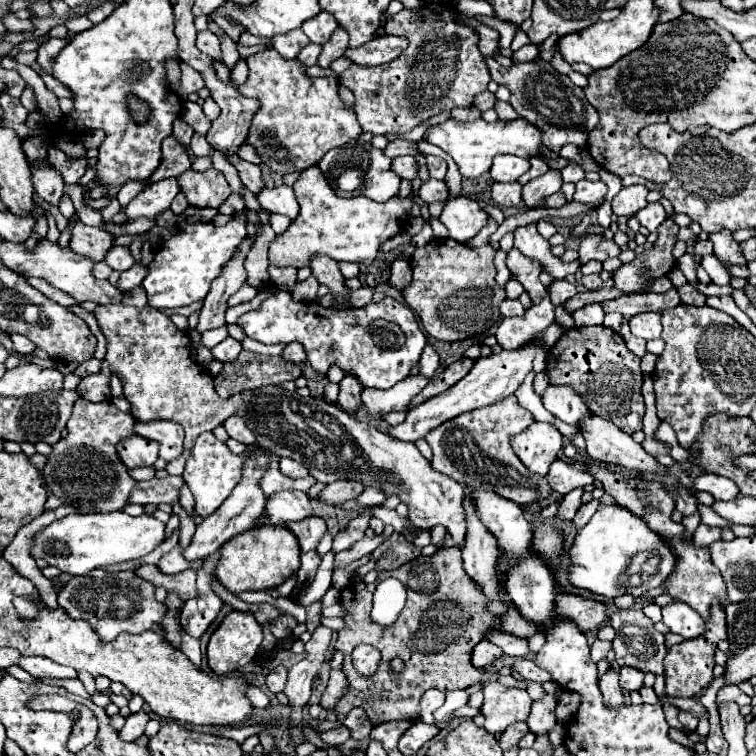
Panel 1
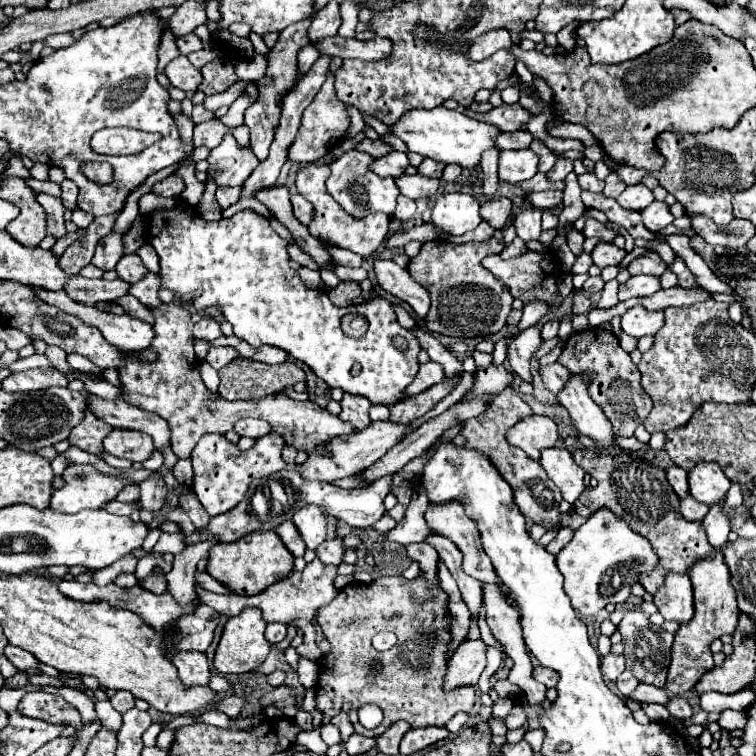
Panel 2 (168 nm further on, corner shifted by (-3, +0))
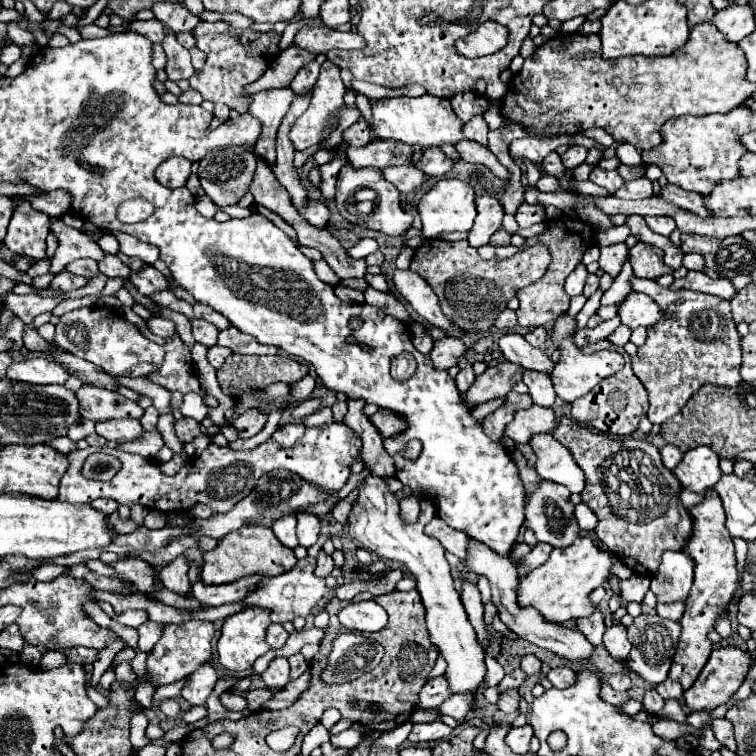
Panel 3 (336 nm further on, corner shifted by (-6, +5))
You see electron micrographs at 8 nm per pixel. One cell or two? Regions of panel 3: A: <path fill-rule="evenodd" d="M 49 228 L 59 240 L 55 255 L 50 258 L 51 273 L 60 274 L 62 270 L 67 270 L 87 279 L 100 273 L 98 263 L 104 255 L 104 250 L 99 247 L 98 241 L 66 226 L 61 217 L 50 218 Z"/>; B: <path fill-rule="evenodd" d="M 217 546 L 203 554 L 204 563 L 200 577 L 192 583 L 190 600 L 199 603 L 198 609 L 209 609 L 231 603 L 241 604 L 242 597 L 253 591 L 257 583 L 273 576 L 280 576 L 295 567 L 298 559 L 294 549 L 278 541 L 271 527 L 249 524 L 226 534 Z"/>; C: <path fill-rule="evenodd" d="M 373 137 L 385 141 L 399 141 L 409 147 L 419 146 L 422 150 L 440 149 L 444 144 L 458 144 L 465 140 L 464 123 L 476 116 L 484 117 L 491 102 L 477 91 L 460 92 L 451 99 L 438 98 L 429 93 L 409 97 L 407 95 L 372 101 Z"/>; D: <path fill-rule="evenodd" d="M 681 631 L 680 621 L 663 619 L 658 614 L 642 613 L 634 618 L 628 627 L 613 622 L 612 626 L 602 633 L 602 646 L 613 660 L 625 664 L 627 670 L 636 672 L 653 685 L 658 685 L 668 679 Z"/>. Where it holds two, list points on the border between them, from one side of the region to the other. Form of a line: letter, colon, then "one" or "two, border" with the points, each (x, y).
A: two, border (98, 262), (90, 258), (78, 258), (69, 262), (64, 269)
B: two, border (264, 577), (255, 574), (219, 584), (207, 584), (198, 578)
C: two, border (450, 99), (449, 103), (452, 109), (463, 123)
D: two, border (626, 627), (626, 636), (631, 644), (631, 649), (625, 663)

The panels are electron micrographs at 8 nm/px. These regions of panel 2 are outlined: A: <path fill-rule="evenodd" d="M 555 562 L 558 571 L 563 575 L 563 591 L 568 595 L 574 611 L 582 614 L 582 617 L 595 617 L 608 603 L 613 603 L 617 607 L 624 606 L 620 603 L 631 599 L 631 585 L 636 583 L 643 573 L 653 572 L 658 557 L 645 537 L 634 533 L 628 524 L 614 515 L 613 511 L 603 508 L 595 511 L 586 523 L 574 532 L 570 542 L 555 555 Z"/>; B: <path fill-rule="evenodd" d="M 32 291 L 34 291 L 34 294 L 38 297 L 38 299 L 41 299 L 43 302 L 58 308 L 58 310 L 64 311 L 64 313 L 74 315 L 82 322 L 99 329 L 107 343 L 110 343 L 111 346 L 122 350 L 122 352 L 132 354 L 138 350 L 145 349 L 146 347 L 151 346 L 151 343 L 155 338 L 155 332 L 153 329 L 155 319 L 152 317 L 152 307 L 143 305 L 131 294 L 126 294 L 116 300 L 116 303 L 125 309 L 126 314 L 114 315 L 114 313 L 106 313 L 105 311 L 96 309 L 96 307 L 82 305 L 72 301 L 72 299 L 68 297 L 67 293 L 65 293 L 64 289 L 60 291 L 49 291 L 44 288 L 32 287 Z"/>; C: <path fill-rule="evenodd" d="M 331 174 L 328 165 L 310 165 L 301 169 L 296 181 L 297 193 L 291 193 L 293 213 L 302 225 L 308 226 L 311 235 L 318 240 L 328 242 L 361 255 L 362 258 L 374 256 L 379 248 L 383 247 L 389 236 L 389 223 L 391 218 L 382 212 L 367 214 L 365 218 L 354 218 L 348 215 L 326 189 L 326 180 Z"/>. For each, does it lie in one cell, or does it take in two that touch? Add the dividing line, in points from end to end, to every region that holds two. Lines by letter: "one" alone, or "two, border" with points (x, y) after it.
A: one
B: two, border (126, 314), (146, 320), (152, 324)
C: two, border (297, 192), (314, 209), (314, 216), (309, 226)

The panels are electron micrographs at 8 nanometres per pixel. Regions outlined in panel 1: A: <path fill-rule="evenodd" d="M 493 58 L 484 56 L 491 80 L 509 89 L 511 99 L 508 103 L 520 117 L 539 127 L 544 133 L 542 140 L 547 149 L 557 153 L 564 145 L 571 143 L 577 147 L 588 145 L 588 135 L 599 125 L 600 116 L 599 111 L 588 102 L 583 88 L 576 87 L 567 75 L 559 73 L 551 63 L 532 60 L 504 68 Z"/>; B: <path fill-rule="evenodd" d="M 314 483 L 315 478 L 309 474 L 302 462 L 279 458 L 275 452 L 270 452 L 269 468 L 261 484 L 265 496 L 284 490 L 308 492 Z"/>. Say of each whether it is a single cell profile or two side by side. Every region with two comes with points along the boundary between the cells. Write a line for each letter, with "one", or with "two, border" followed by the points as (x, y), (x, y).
A: one
B: two, border (280, 458), (278, 460), (278, 468), (283, 474), (290, 478), (301, 478), (309, 475)

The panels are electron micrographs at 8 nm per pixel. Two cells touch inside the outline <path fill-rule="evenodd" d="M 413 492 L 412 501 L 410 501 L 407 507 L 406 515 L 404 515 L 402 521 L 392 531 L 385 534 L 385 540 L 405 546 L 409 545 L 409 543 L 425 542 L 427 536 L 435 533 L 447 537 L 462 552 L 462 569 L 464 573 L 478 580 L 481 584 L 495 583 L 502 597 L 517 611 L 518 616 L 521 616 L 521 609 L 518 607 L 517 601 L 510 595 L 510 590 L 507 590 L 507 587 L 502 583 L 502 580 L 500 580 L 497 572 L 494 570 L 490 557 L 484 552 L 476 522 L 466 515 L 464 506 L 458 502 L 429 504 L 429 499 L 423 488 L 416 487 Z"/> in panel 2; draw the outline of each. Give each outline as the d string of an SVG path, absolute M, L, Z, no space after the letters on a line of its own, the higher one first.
M416 487L402 521L392 531L385 534L385 540L399 545L425 542L427 536L435 534L426 523L425 511L429 507L429 499L425 490Z
M458 502L431 503L425 511L425 518L431 530L450 539L454 546L458 547L458 550L462 552L462 569L464 573L478 580L481 584L495 583L502 597L517 611L518 616L521 616L521 609L518 607L517 601L510 595L510 590L507 590L507 587L502 583L502 580L500 580L494 570L490 557L484 552L476 522L466 515L464 506Z

